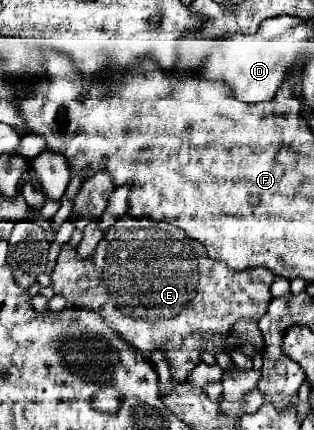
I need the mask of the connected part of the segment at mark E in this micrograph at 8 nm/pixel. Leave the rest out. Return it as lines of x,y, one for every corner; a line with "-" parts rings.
127,215
105,231
93,257
77,259
76,248
69,243
63,244
51,273
51,289
55,295
63,295
67,299
67,307
97,311
109,329
133,349
141,351
145,359
149,359
155,349
161,349
167,357
165,361
169,361
171,379
177,383
185,381
191,367
201,361
203,351
209,351
211,355
227,351
225,339
231,335
239,319
259,321
265,315
271,301
269,287
273,281
275,275
267,269
245,269
237,273
227,265
221,265
221,261
213,261
207,257
201,243
185,237
185,233
173,225
131,219

